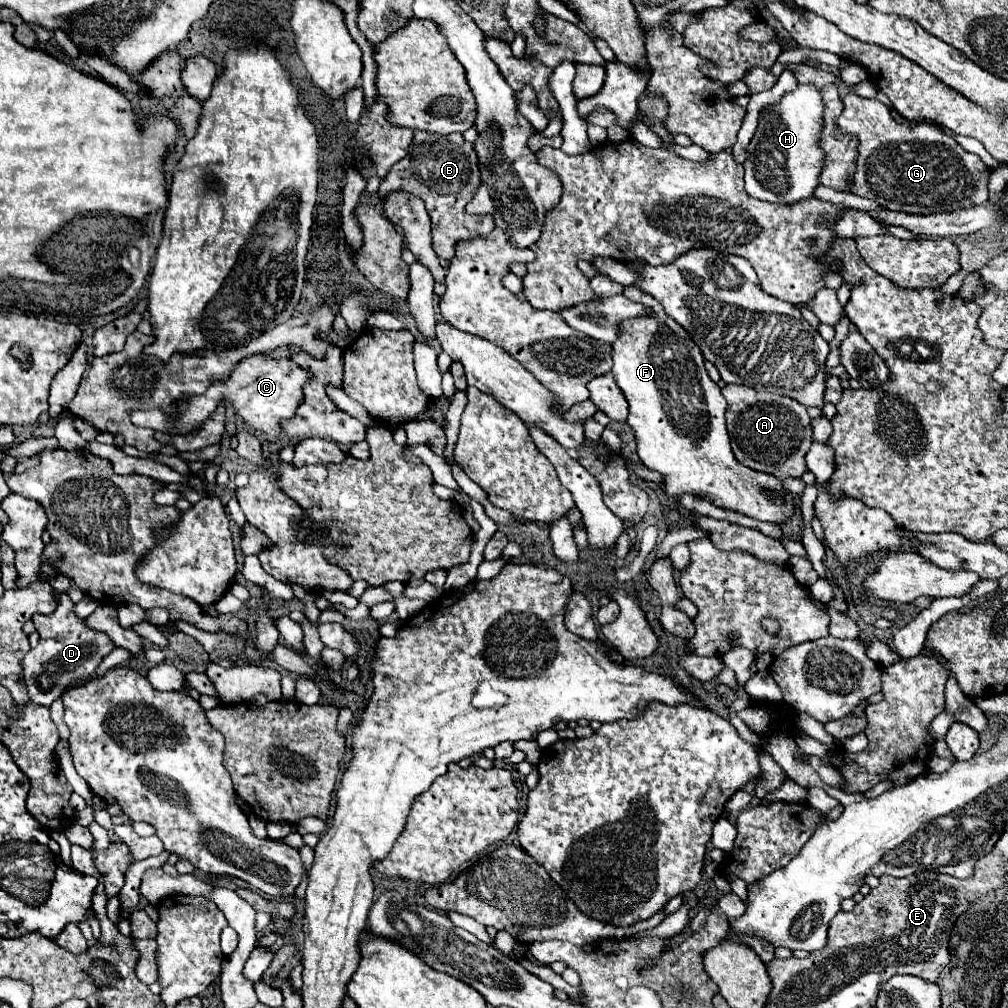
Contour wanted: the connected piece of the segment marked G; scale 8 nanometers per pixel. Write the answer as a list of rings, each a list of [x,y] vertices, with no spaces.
[[[848,94],[842,98],[844,112],[838,118],[838,126],[846,134],[856,134],[860,140],[858,146],[858,168],[852,176],[854,186],[850,188],[854,194],[876,200],[888,210],[908,212],[908,214],[934,214],[948,212],[958,208],[972,208],[988,200],[988,178],[990,168],[982,162],[980,156],[966,152],[952,136],[940,132],[932,124],[920,126],[904,126],[892,120],[890,110],[880,100],[862,98],[856,94]]]

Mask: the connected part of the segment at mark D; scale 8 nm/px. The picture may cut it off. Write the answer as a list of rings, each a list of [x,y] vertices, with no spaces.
[[[62,594],[62,598],[58,598],[58,608],[52,614],[36,614],[32,618],[40,634],[40,644],[24,656],[22,670],[30,700],[46,708],[50,708],[50,704],[62,696],[62,692],[68,688],[68,682],[92,674],[102,658],[114,650],[114,642],[110,642],[106,634],[86,628],[82,620],[72,612],[72,606],[74,604],[68,594]]]

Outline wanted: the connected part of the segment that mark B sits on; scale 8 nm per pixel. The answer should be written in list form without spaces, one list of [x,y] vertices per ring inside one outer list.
[[[414,132],[414,140],[410,144],[410,152],[406,160],[400,160],[394,168],[390,168],[386,182],[380,184],[378,198],[380,202],[394,190],[410,192],[424,200],[426,210],[432,218],[432,238],[434,250],[440,258],[452,260],[456,254],[456,244],[462,240],[486,236],[494,230],[494,222],[482,216],[466,214],[466,204],[472,200],[474,192],[480,186],[480,172],[478,172],[478,158],[472,144],[464,142],[462,134],[430,134],[430,132]]]

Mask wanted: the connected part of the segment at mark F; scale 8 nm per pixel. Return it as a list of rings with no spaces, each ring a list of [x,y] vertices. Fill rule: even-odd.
[[[626,286],[624,296],[656,312],[652,318],[634,318],[620,324],[622,336],[612,346],[612,374],[630,404],[626,422],[634,430],[636,452],[642,464],[662,478],[660,488],[666,496],[666,520],[672,526],[682,526],[686,520],[686,510],[678,502],[682,494],[778,526],[790,520],[798,506],[796,496],[784,488],[782,480],[740,464],[732,454],[724,418],[726,400],[718,384],[710,380],[704,368],[704,356],[690,334],[668,318],[658,308],[658,302],[642,294],[642,290]]]

